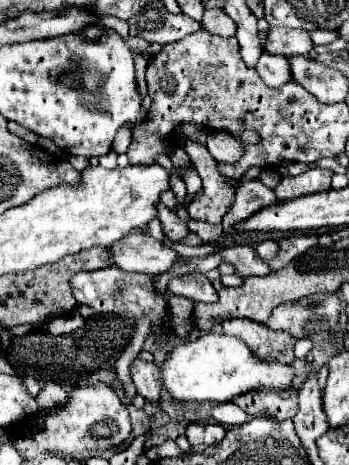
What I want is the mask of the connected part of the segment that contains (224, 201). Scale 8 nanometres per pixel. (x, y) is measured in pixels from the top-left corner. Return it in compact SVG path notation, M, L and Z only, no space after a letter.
M184 139L182 147L186 149L186 153L192 159L192 165L196 167L196 171L202 177L202 185L204 185L204 195L196 197L190 205L188 205L188 215L192 219L202 219L202 221L210 221L210 223L220 223L224 213L230 209L234 193L238 183L228 183L220 171L218 171L218 163L216 159L208 153L206 147L202 147L196 141Z

